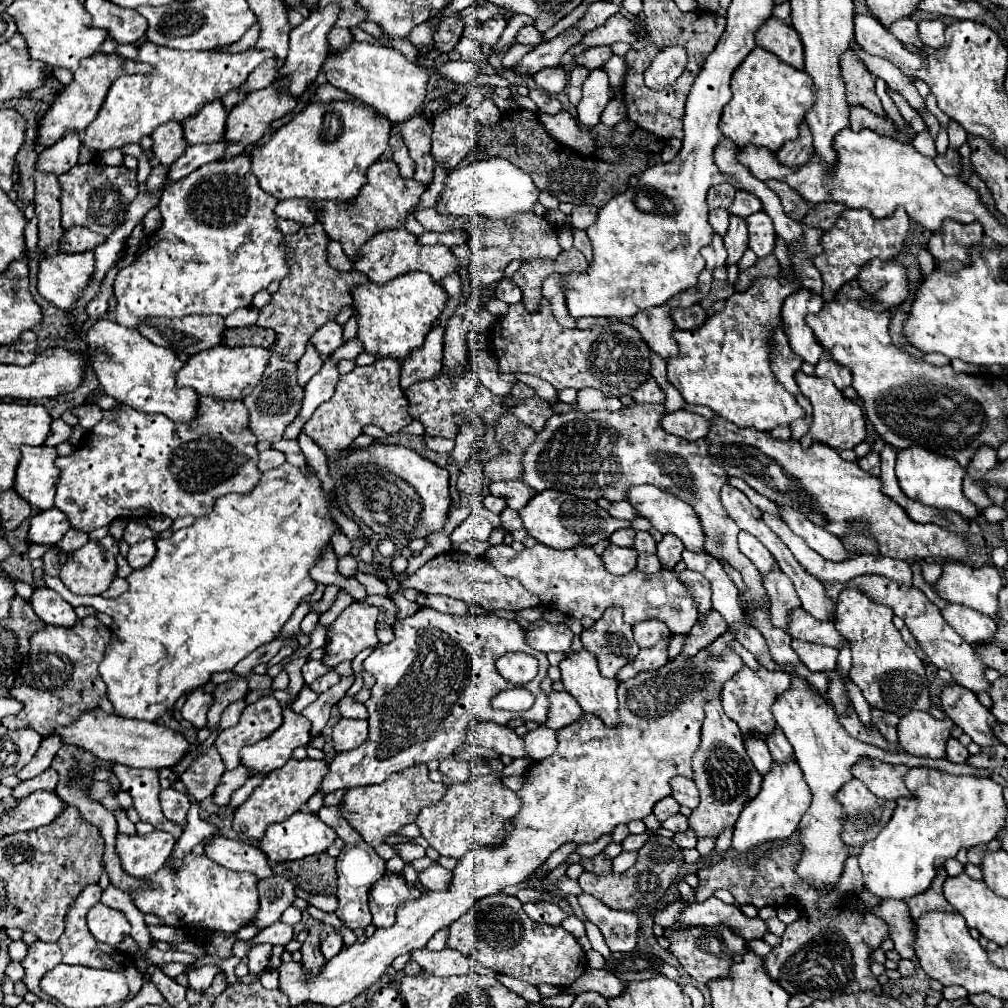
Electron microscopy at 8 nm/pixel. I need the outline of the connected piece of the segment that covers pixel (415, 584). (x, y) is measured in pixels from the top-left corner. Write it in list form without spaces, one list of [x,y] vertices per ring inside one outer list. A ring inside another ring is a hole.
[[[449,550],[441,556],[431,558],[425,566],[421,566],[415,574],[409,578],[403,578],[397,574],[397,580],[405,588],[415,588],[421,594],[445,594],[451,598],[459,598],[467,602],[469,606],[479,606],[485,610],[525,610],[525,608],[535,608],[539,606],[539,598],[531,594],[527,588],[523,588],[515,578],[503,576],[487,558],[475,556],[471,552],[459,552],[459,550]]]

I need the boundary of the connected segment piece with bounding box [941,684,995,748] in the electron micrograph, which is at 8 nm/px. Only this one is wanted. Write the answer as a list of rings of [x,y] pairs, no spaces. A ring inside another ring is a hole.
[[[959,684],[943,688],[941,706],[943,706],[945,714],[957,726],[961,726],[965,734],[969,734],[973,738],[975,744],[979,744],[981,748],[989,748],[995,744],[995,736],[993,736],[993,728],[991,728],[995,724],[995,718],[977,700],[977,696],[971,694],[971,690],[967,690]]]

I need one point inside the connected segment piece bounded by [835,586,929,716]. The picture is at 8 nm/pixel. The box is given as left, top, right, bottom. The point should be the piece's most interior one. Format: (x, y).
(891, 676)

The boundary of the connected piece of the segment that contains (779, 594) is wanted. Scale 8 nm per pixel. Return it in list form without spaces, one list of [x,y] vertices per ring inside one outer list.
[[[775,570],[775,574],[771,574],[771,578],[767,578],[765,590],[767,596],[771,600],[771,610],[769,610],[769,620],[775,628],[787,630],[789,624],[789,610],[795,610],[801,606],[799,596],[793,588],[793,582],[781,572]]]

